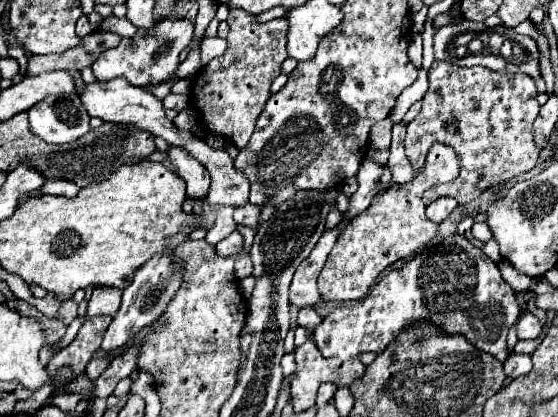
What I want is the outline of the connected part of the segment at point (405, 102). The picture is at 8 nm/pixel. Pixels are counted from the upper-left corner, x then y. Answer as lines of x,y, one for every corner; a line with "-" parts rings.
421,67
421,69
419,69
419,75
417,75
417,79
415,79
415,83
409,85
409,87
397,97
397,103
395,103
395,107
393,107
391,115
389,115
389,119
401,121
403,115
407,113
407,109
409,109
415,101
423,99
425,93
427,93
427,71

